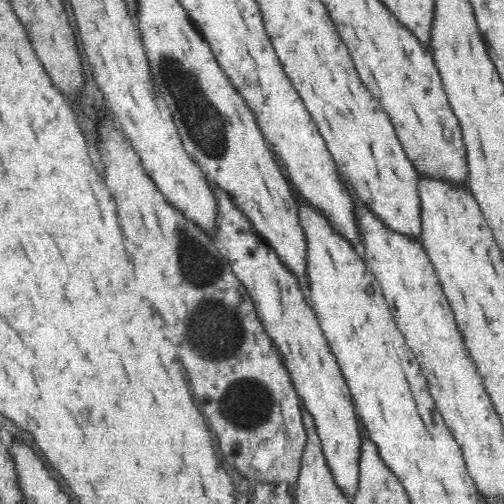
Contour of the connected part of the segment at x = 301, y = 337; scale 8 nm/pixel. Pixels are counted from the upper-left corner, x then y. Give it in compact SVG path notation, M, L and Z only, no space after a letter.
M208 180L208 184L218 202L214 239L228 254L230 268L240 279L248 298L253 301L256 316L272 339L276 352L280 352L280 358L284 368L288 369L288 378L296 389L301 405L312 415L324 460L332 471L337 488L340 488L344 496L353 500L352 496L358 488L362 438L352 395L337 358L329 348L328 339L308 302L307 293L300 289L296 275L288 272L280 257L253 232L252 221L236 208L236 201L232 201L232 197L217 188L214 182Z

